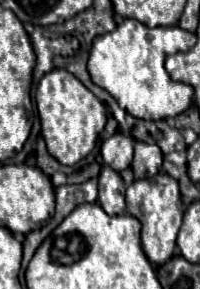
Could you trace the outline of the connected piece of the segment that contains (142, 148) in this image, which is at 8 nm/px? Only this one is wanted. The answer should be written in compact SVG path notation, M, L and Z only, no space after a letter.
M134 143L134 161L132 161L132 171L136 179L152 179L162 165L162 151L158 145Z

